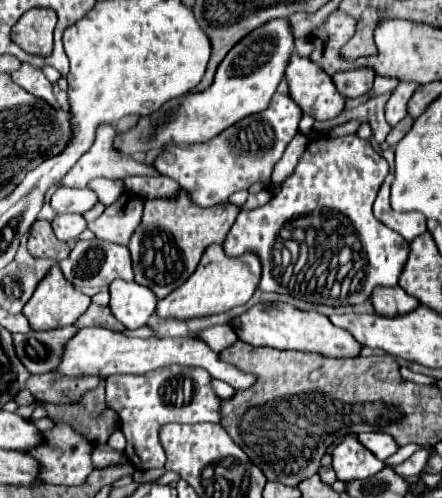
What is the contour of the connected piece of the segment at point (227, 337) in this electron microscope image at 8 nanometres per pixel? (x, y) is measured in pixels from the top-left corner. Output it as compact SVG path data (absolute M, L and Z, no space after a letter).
M218 325L218 327L204 329L204 331L200 331L200 337L202 337L214 351L222 351L222 349L230 347L230 345L238 339L234 327L230 327L230 325Z

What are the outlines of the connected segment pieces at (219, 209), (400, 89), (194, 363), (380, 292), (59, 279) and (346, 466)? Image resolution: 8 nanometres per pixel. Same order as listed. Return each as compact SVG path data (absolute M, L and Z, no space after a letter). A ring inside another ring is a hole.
M180 191L180 197L176 201L146 201L142 223L128 243L136 283L152 289L158 299L166 297L196 271L196 265L208 245L222 243L226 239L226 233L236 221L238 211L240 209L230 203L220 203L208 209L198 207L186 197L184 191Z
M398 81L398 87L392 91L388 103L386 103L386 121L390 125L396 125L406 117L406 103L412 97L414 89L418 85L414 81Z
M86 327L80 329L68 343L62 353L62 361L58 365L58 373L68 377L84 377L84 375L98 375L102 379L110 375L122 375L122 373L150 373L154 369L166 367L166 365L186 365L186 367L202 367L212 377L226 381L234 389L248 389L254 383L252 375L238 373L234 365L228 365L218 359L218 353L214 353L202 339L184 339L184 337L168 337L168 339L130 339L122 333L104 329L104 327Z
M388 287L388 289L376 289L372 295L372 305L378 315L384 317L398 317L412 313L420 307L418 299L410 297L402 287Z
M54 265L46 277L38 283L34 295L30 297L30 301L26 303L26 307L22 309L22 313L26 315L26 319L30 321L30 327L34 331L50 331L50 329L58 329L58 327L66 327L66 325L74 325L74 321L88 309L90 305L90 297L80 293L78 289L74 289L64 273L60 271L58 265Z
M356 435L342 437L332 451L332 467L340 481L358 481L376 475L384 463L378 461L366 447L360 445Z

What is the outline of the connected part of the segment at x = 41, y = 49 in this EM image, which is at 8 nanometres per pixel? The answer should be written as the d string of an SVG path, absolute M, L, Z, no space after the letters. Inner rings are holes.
M30 9L14 25L10 37L20 49L26 49L26 53L48 57L52 53L54 25L56 25L54 9Z

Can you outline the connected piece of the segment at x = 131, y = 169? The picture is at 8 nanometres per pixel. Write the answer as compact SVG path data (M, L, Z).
M100 125L96 133L96 143L92 149L86 151L82 159L66 173L60 185L78 188L86 187L94 177L108 177L108 179L126 179L130 175L146 175L156 177L160 175L154 166L134 161L132 157L124 155L112 143L116 131L112 125Z

